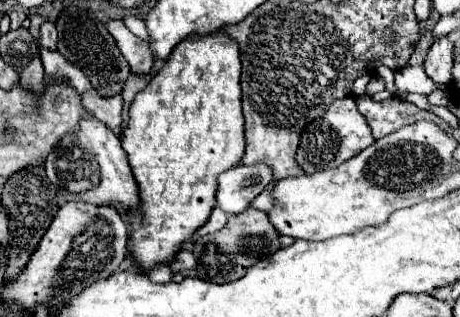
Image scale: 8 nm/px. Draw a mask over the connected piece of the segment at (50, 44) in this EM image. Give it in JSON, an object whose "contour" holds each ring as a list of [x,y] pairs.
{"contour":[[[44,22],[40,26],[40,46],[54,50],[56,48],[56,36],[58,36],[58,32],[56,32],[56,26],[52,22]]]}

